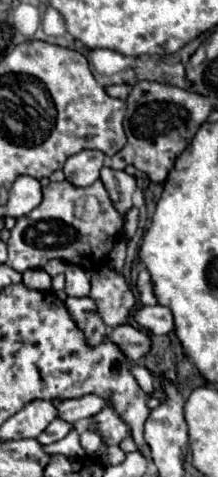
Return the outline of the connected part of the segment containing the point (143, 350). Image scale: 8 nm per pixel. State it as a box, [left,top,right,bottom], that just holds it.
[109,324,151,362]

